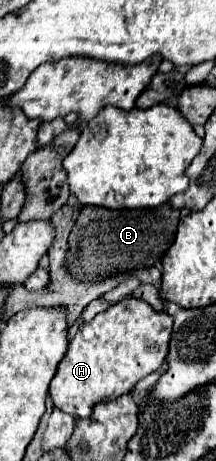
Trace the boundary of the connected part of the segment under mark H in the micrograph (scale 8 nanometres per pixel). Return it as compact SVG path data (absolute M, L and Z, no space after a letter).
M124 299L108 311L98 313L86 327L78 329L58 365L48 389L54 407L60 407L60 411L72 417L86 419L92 415L96 403L130 393L140 379L164 363L170 337L172 317L168 313L156 313L146 301Z

